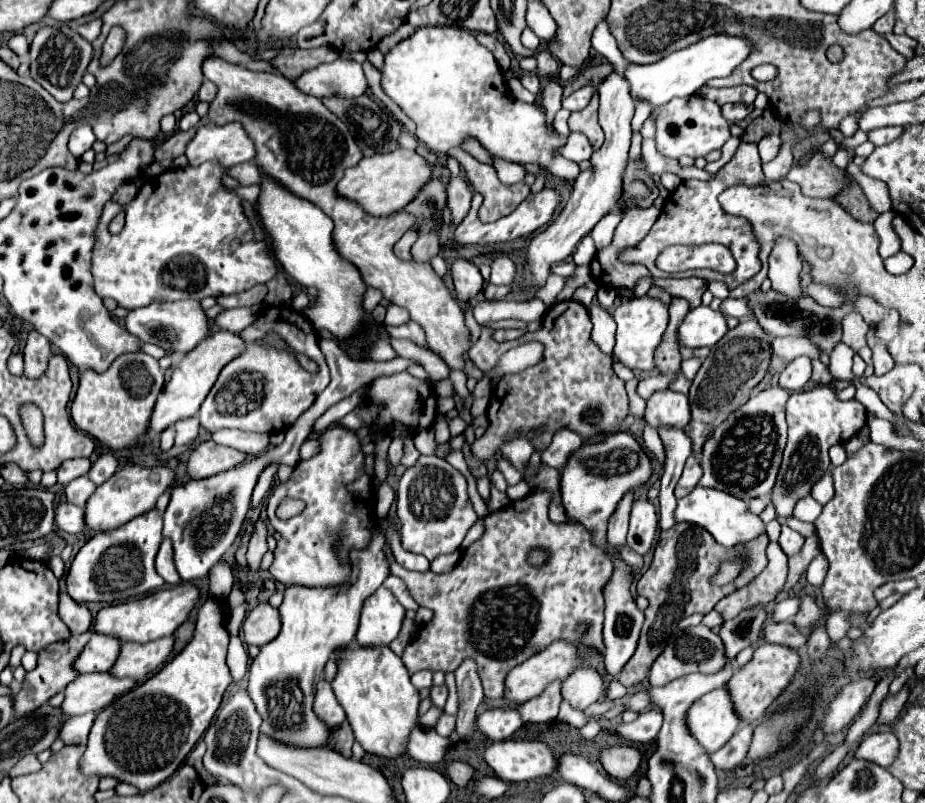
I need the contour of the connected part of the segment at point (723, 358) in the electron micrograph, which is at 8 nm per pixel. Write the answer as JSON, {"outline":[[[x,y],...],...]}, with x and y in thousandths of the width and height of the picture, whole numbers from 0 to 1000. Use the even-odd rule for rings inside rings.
{"outline":[[[808,396],[799,401],[792,411],[788,411],[777,428],[769,433],[769,441],[760,448],[747,486],[745,486],[745,503],[747,503],[747,526],[741,533],[741,540],[749,550],[749,565],[756,570],[760,553],[769,545],[769,535],[773,535],[795,508],[803,506],[816,478],[827,468],[831,458],[831,418],[821,408],[816,396]]]}

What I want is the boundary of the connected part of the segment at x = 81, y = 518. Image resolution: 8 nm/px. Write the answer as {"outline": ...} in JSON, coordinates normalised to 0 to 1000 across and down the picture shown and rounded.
{"outline":[[[75,625],[64,628],[64,633],[59,635],[59,650],[64,653],[64,658],[68,663],[75,663],[75,665],[83,665],[83,663],[90,663],[94,658],[90,633],[79,630]]]}

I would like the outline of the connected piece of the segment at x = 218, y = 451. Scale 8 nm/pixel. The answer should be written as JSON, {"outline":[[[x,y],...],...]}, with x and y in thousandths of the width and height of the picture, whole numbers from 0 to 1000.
{"outline":[[[226,548],[226,550],[219,550],[217,555],[213,555],[211,563],[204,568],[202,588],[211,598],[226,595],[237,588],[250,585],[250,583],[263,578],[265,573],[267,573],[267,565],[245,558],[245,555],[237,555],[230,548]]]}

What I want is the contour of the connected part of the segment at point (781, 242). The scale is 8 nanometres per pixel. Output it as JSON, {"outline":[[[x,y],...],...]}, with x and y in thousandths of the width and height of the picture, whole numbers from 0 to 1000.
{"outline":[[[838,296],[838,309],[831,319],[831,346],[840,364],[853,366],[857,371],[866,369],[864,354],[866,339],[866,321],[862,316],[859,301],[855,296]]]}

